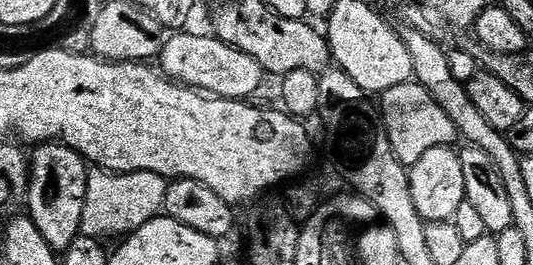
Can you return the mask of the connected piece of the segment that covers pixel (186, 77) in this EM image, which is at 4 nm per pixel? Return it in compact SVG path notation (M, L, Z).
M177 32L170 35L163 44L159 57L160 67L165 75L201 92L235 101L250 99L261 86L265 71L248 53L225 44L214 35L187 34Z

